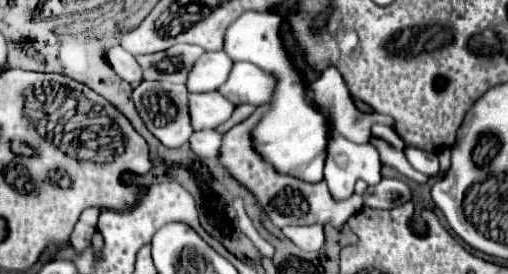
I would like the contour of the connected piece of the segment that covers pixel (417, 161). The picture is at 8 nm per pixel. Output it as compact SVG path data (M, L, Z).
M407 147L404 153L411 155L411 165L421 171L423 175L427 177L437 177L439 175L439 159L435 153L425 153L421 149L413 149L413 147Z

